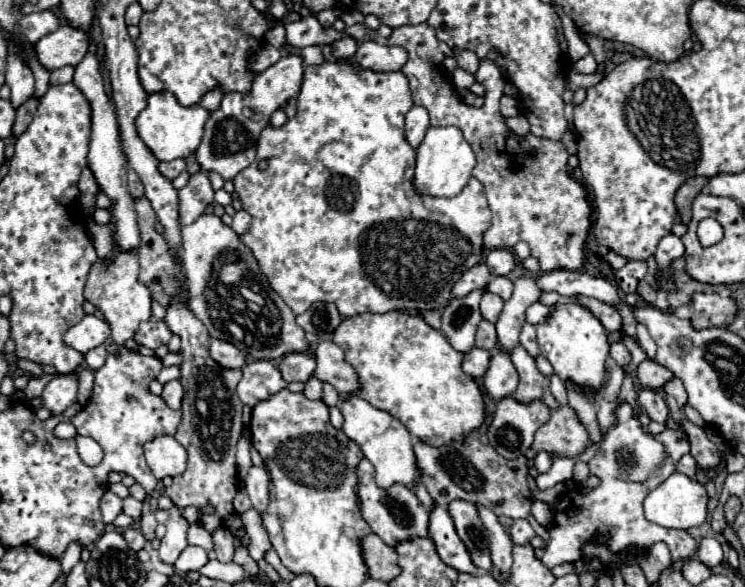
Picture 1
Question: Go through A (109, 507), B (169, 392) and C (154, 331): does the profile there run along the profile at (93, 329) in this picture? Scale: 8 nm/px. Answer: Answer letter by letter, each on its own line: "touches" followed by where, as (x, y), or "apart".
A: apart
B: apart
C: apart

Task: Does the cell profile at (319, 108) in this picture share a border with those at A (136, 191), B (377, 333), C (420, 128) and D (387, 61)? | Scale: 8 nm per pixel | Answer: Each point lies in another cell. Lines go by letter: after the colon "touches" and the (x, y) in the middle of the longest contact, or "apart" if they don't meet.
A: apart
B: touches (381, 313)
C: touches (404, 129)
D: touches (373, 70)

